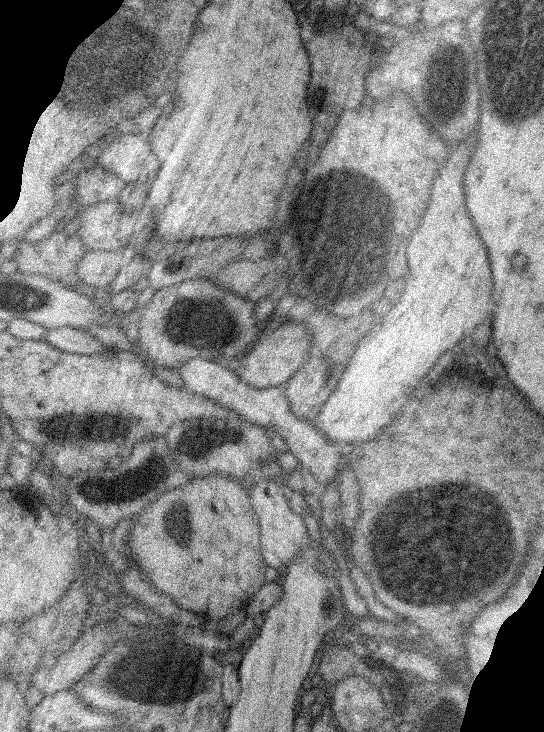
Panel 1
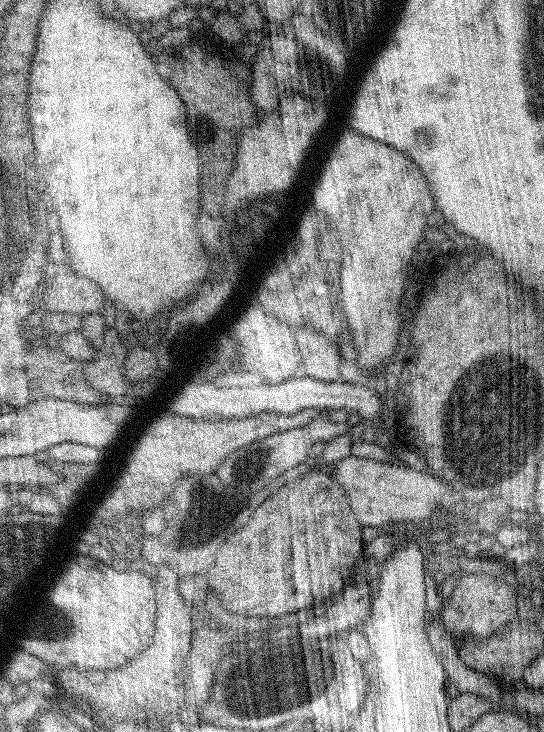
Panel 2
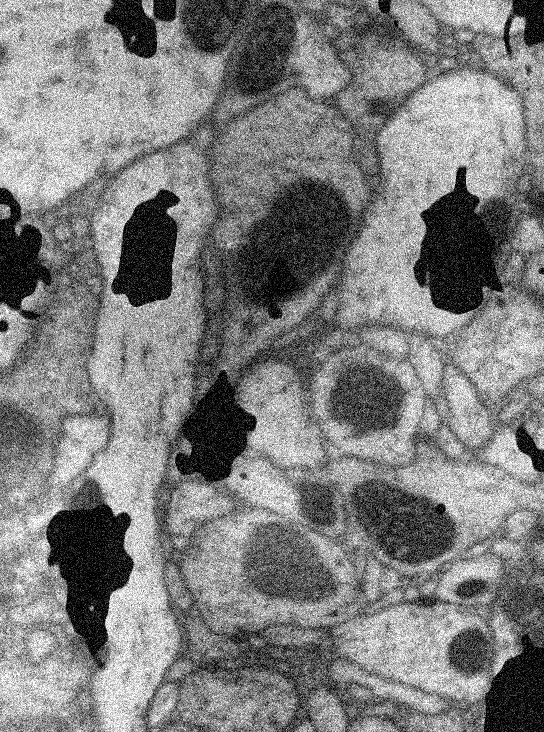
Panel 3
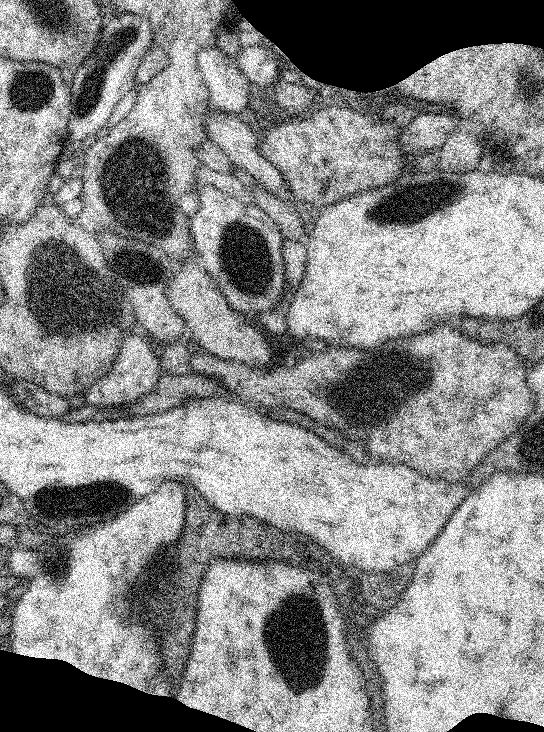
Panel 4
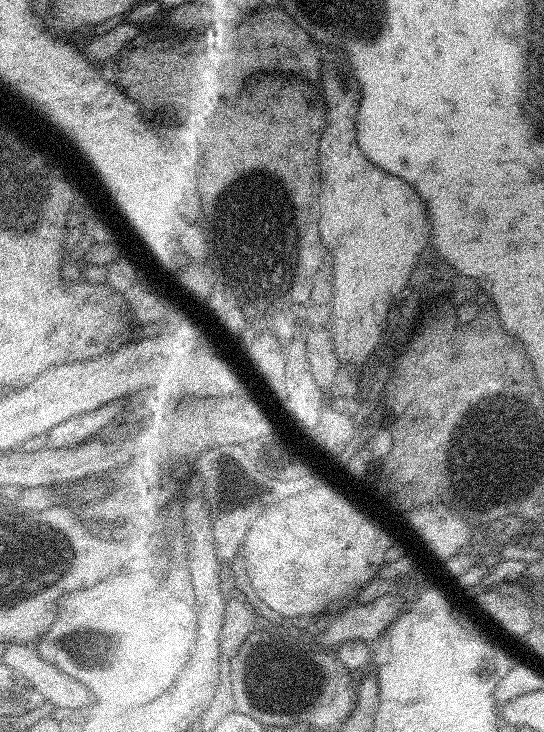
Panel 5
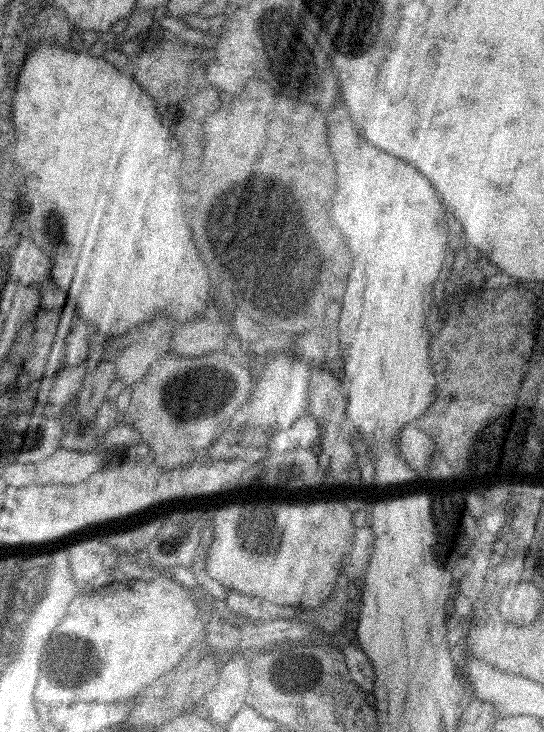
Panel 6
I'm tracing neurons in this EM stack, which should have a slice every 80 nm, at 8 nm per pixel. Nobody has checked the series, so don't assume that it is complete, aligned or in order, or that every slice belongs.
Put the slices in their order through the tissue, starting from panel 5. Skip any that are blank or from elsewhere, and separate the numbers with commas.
5, 2, 1, 6, 3, 4

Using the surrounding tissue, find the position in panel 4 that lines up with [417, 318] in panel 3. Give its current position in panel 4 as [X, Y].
[330, 256]

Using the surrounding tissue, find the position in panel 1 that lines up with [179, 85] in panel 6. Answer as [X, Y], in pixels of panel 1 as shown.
[331, 73]

